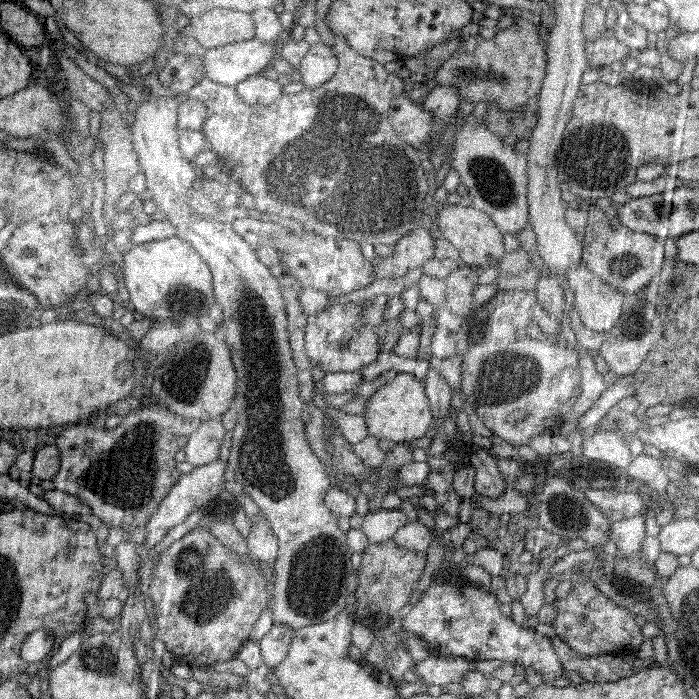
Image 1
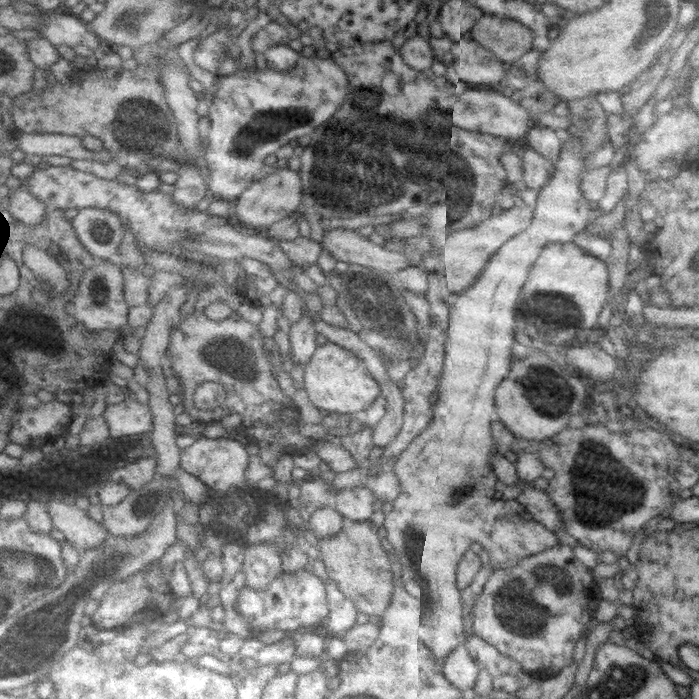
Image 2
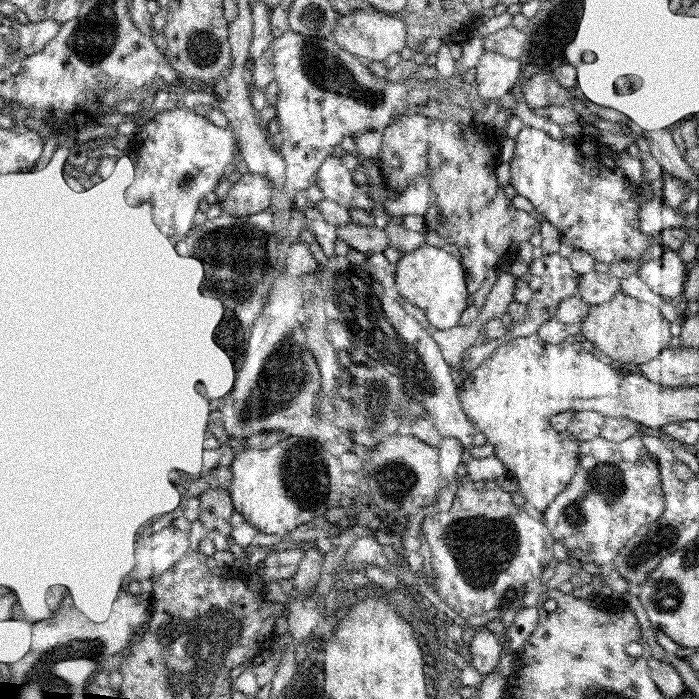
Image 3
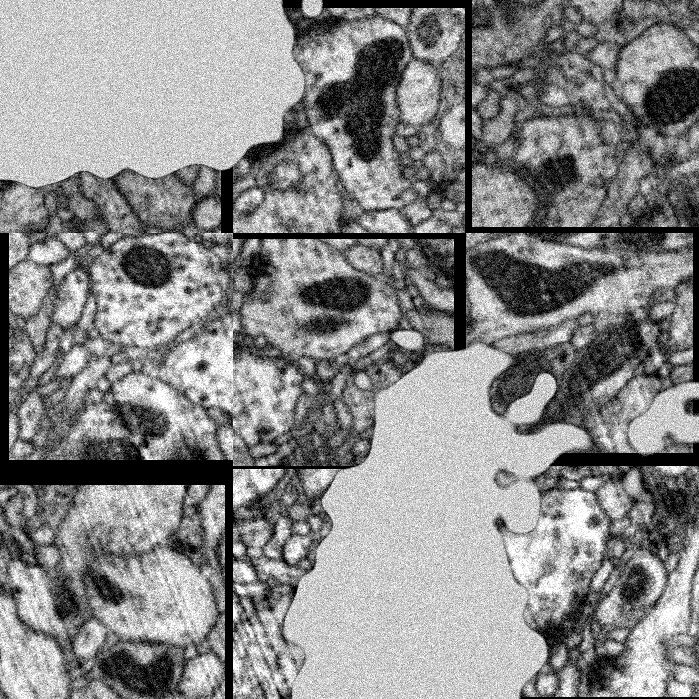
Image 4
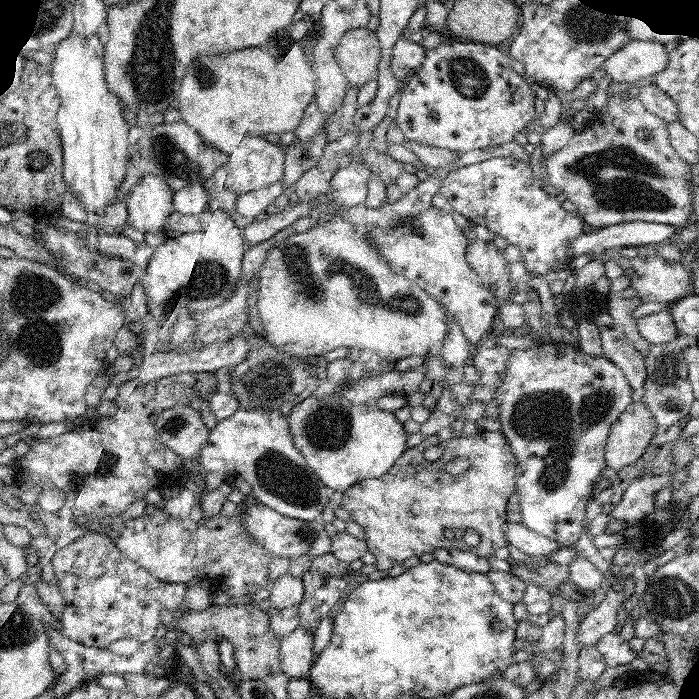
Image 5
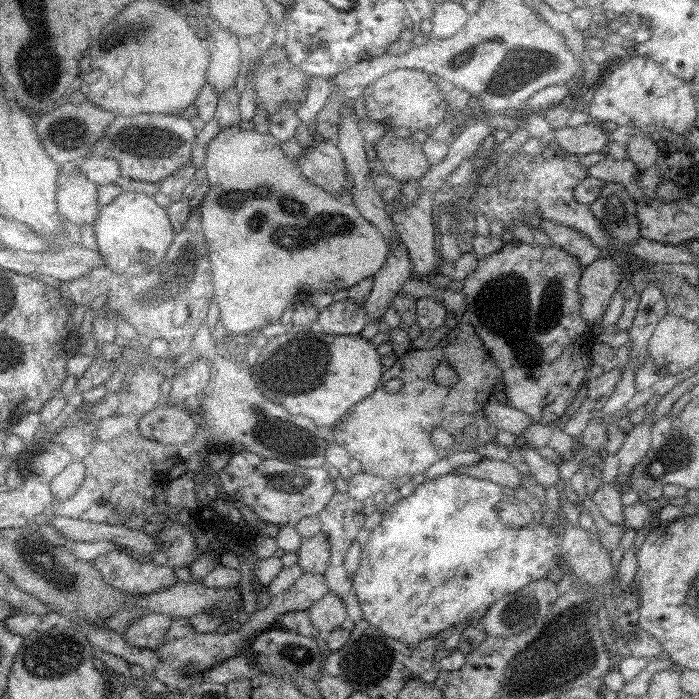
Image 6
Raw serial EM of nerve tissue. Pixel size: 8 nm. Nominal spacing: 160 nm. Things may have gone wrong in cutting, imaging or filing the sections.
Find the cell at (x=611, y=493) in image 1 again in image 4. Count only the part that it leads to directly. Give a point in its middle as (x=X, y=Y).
(x=616, y=497)

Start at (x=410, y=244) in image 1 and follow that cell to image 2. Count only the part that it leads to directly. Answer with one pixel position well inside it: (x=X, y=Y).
(x=349, y=247)

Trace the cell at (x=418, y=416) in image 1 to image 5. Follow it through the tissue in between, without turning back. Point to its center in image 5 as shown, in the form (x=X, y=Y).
(x=344, y=444)

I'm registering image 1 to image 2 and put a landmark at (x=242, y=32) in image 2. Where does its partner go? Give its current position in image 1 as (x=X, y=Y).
(x=494, y=57)

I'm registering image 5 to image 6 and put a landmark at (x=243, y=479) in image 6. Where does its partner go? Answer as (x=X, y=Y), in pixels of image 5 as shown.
(x=243, y=514)

